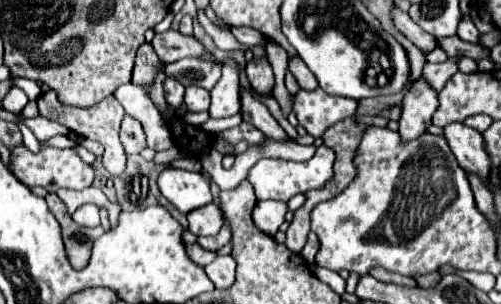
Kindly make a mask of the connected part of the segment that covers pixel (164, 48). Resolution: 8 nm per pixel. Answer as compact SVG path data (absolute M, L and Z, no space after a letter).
M168 30L164 34L156 34L154 40L152 40L152 46L158 54L158 58L162 62L176 62L180 58L186 58L186 56L196 56L196 58L208 58L208 60L214 60L214 56L210 52L204 50L204 46L192 38L192 36L184 36L176 30Z

